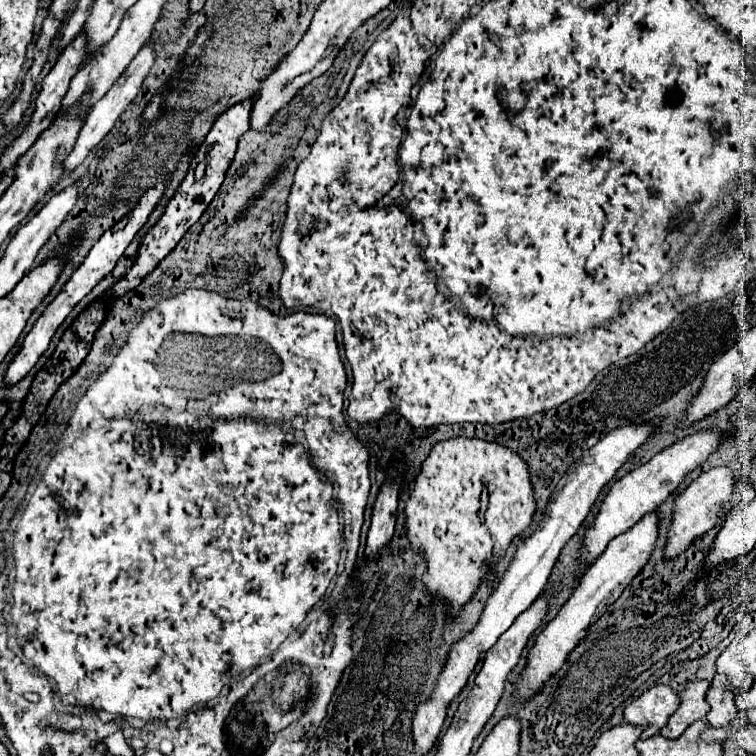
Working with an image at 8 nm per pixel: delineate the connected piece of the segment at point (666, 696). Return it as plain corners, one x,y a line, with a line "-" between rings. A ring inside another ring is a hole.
655,685
625,707
625,721
645,725
643,737
653,737
665,727
679,705
681,697
677,691
673,691
669,685

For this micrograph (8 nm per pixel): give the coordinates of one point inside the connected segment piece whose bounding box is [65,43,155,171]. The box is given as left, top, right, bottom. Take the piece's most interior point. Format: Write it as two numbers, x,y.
106,111

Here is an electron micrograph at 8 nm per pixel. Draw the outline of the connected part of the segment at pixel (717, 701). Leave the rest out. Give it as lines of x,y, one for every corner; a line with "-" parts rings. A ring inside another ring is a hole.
715,675
713,683
711,683
711,689
707,693
707,701
711,705
711,711
707,713
707,721
713,727
731,725
731,721
739,713
739,707
735,703
735,695
731,691
725,691
723,685
725,685
725,677
723,675

